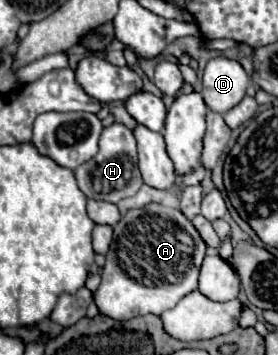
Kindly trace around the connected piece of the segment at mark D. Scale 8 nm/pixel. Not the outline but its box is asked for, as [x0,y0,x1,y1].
[201,56,249,114]

